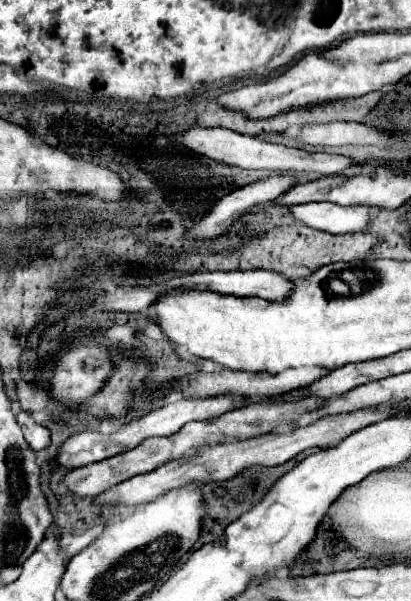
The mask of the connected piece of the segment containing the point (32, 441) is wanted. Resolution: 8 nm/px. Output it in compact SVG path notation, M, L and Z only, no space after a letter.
M18 412L18 414L16 414L16 420L18 420L18 424L20 424L22 432L24 432L26 442L30 444L30 448L32 448L34 452L46 450L46 448L50 446L50 430L38 426L28 412Z

